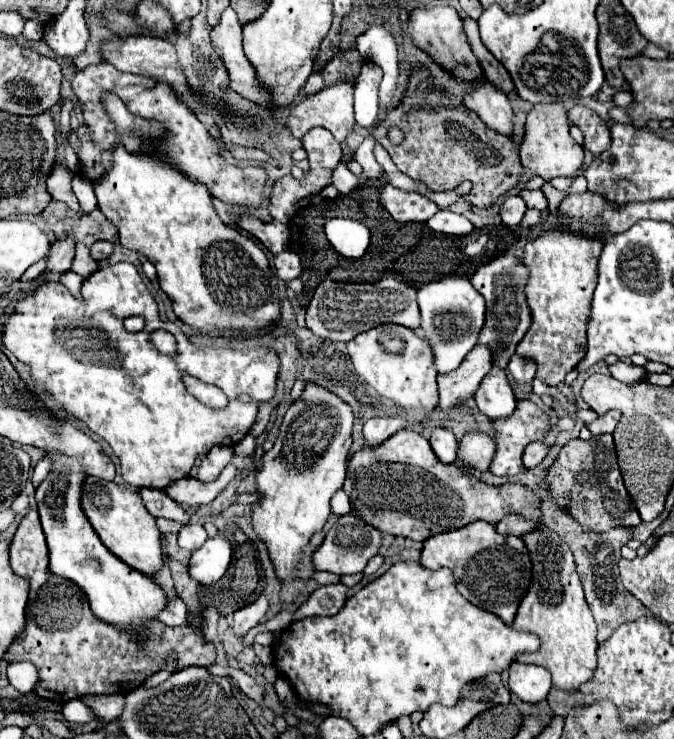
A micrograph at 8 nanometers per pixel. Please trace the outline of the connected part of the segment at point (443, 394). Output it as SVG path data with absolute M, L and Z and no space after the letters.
M474 346L474 350L462 360L460 368L446 376L438 376L438 390L440 390L440 410L448 414L470 398L474 398L474 390L478 390L482 378L492 368L492 356L486 346Z

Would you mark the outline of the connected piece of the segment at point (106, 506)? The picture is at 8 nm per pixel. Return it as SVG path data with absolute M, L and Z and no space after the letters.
M86 476L82 484L82 510L88 516L100 540L104 542L104 546L128 566L146 572L148 576L154 576L154 572L162 568L160 530L156 528L154 516L146 510L136 490L124 484L98 480L96 476Z

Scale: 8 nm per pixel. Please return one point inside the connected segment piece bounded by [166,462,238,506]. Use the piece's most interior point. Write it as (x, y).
(189, 491)

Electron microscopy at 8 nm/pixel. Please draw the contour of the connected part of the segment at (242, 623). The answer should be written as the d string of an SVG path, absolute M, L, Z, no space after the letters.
M260 596L256 602L240 608L238 612L234 612L234 624L232 624L232 632L236 636L244 636L250 628L254 628L262 616L268 610L268 600L264 596Z

